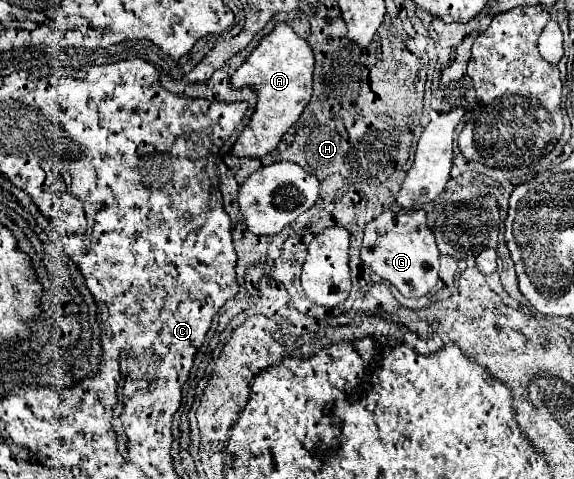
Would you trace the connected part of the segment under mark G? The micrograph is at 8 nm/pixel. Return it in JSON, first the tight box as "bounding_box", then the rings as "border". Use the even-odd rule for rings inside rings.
{"bounding_box":[359,209,439,297],"border":[[[423,209],[407,213],[385,211],[365,225],[365,237],[359,249],[361,261],[379,277],[393,283],[403,297],[423,297],[439,279],[439,249],[425,219],[427,215]]]}

